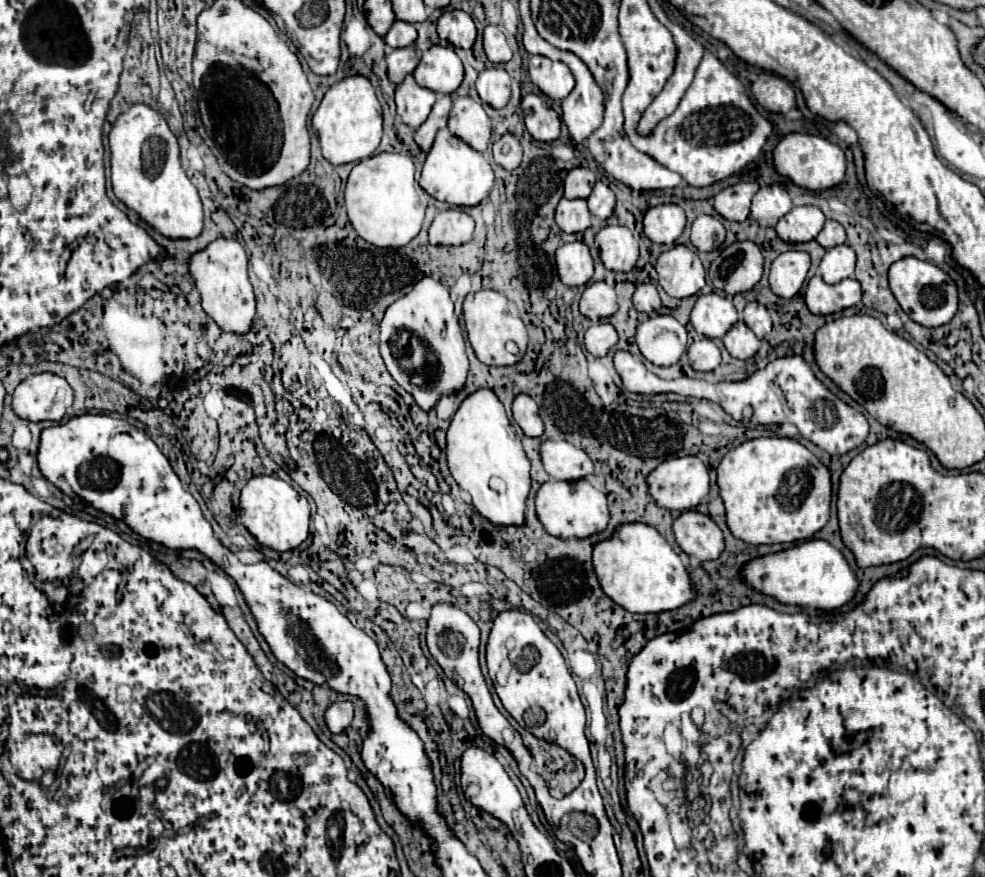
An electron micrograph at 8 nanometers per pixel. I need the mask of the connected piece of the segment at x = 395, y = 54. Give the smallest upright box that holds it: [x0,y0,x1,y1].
[387,46,419,84]

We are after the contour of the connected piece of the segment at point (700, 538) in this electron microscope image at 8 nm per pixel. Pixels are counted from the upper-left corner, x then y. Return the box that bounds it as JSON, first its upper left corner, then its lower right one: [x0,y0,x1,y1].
[673,510,723,560]

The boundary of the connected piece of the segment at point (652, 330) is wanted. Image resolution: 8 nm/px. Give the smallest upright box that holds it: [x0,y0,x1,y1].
[637,316,687,366]

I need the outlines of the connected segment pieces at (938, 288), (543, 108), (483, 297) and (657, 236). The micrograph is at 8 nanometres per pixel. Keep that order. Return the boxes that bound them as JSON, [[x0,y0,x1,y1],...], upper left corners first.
[[889,256,957,328],[521,94,561,142],[463,290,527,366],[645,204,685,246]]

